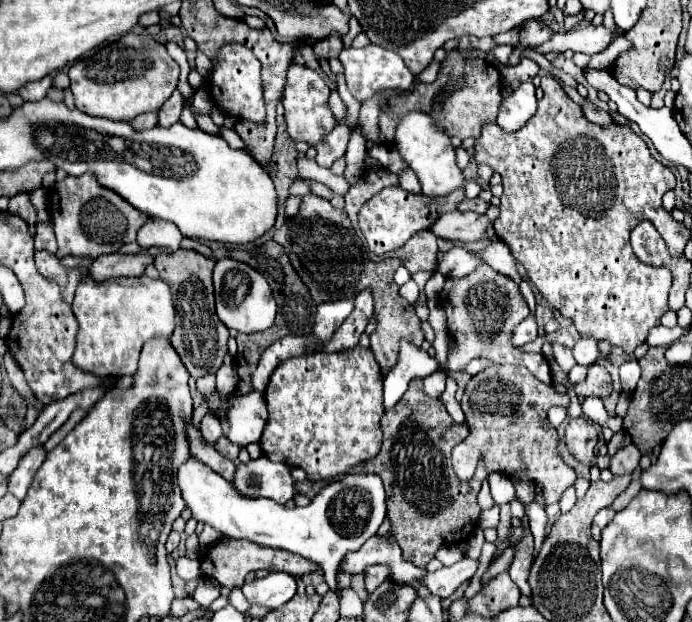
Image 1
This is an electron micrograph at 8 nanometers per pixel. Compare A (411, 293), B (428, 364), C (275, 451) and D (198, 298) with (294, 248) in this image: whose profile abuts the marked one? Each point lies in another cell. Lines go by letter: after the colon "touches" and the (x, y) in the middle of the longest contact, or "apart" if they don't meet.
A: touches (404, 298)
B: touches (399, 353)
C: touches (376, 360)
D: apart

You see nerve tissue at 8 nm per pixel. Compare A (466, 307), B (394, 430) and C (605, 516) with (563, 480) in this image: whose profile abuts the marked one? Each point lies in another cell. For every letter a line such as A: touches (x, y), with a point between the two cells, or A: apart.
A: touches (526, 369)
B: touches (451, 455)
C: apart

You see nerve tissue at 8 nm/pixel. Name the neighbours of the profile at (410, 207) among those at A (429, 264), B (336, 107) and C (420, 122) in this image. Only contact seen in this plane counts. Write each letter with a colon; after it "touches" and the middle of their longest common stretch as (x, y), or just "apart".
A: touches (399, 247)
B: apart
C: touches (444, 194)

